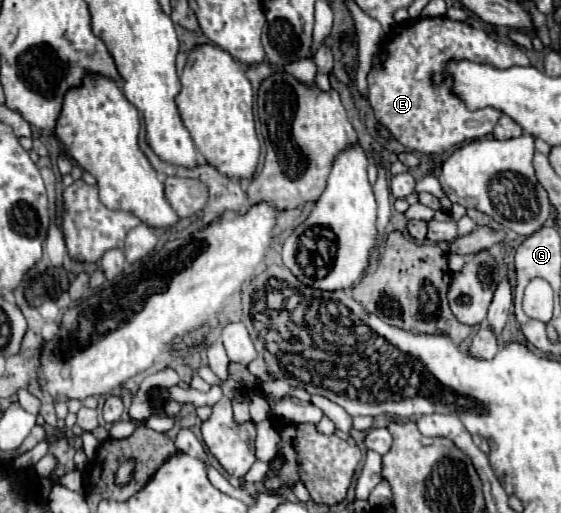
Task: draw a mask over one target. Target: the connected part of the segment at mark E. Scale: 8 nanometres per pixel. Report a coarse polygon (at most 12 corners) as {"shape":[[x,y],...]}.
{"shape":[[448,17],[398,25],[368,73],[376,119],[408,151],[442,155],[502,115],[468,111],[448,59],[530,65],[518,45]]}

